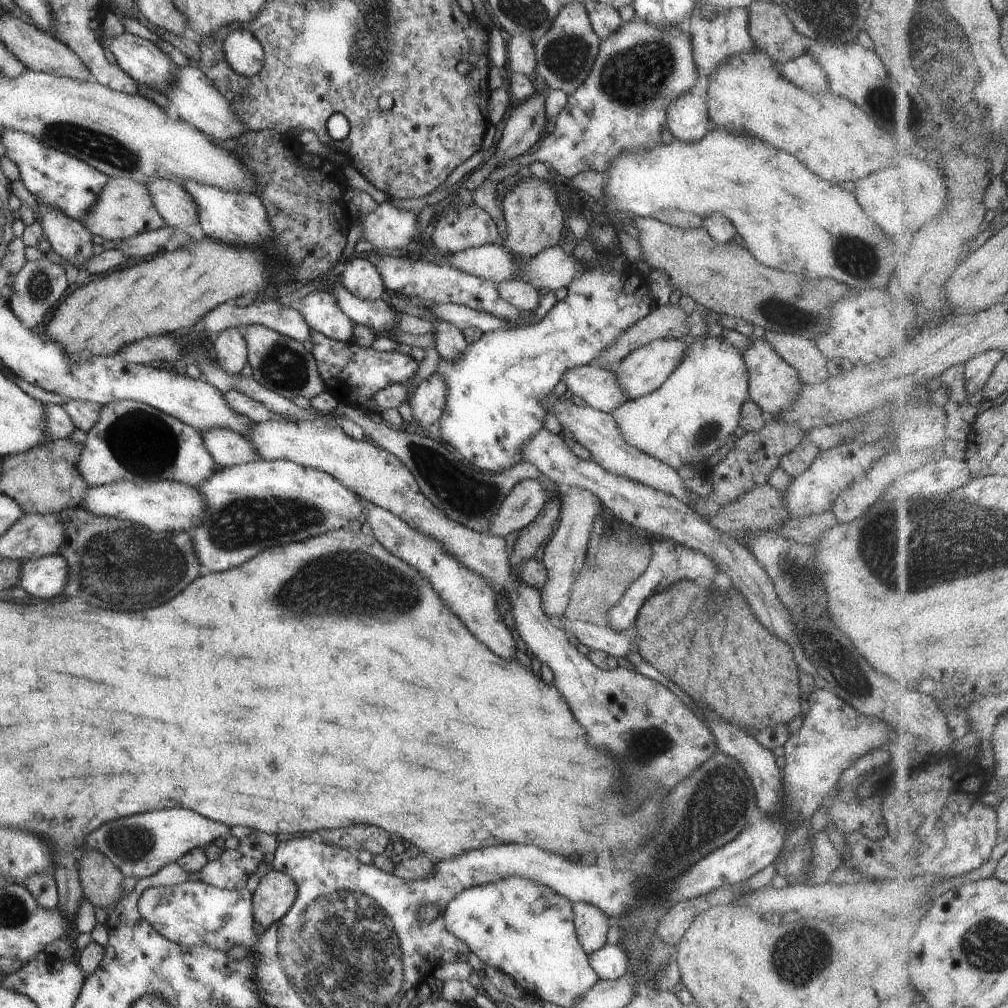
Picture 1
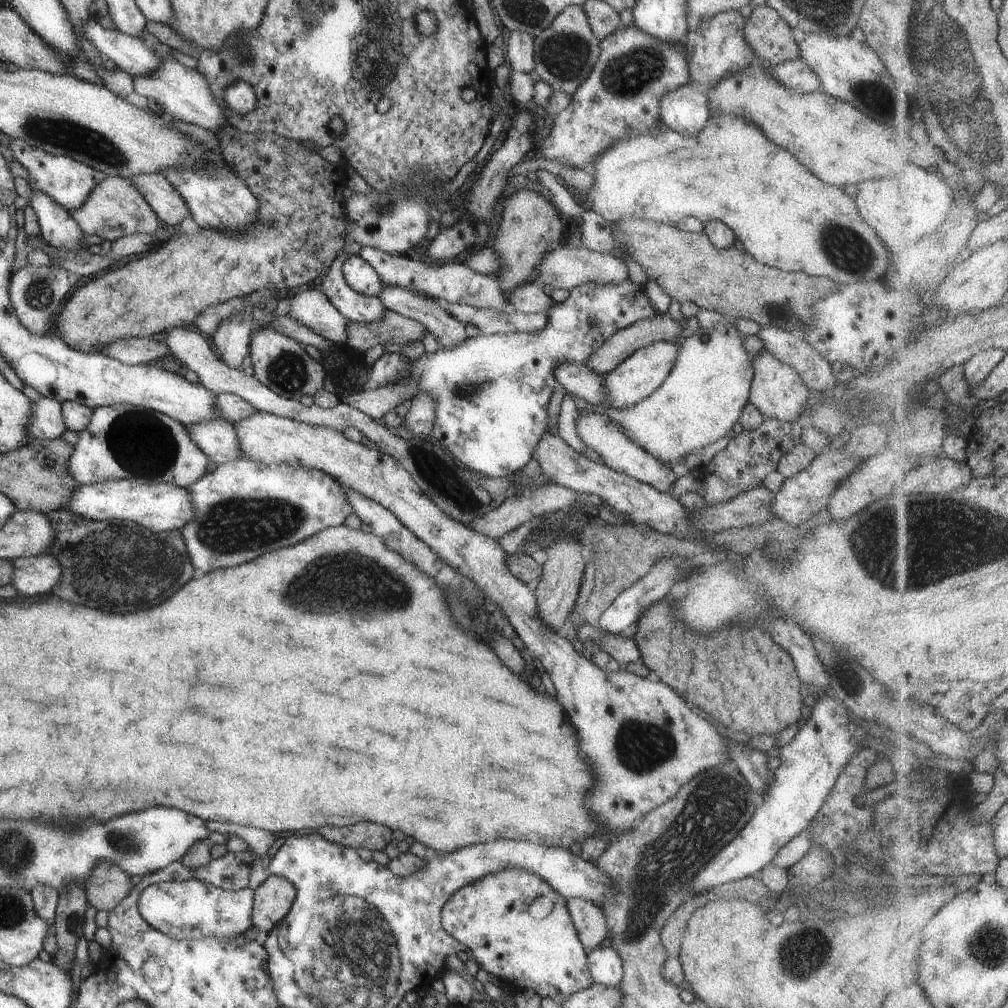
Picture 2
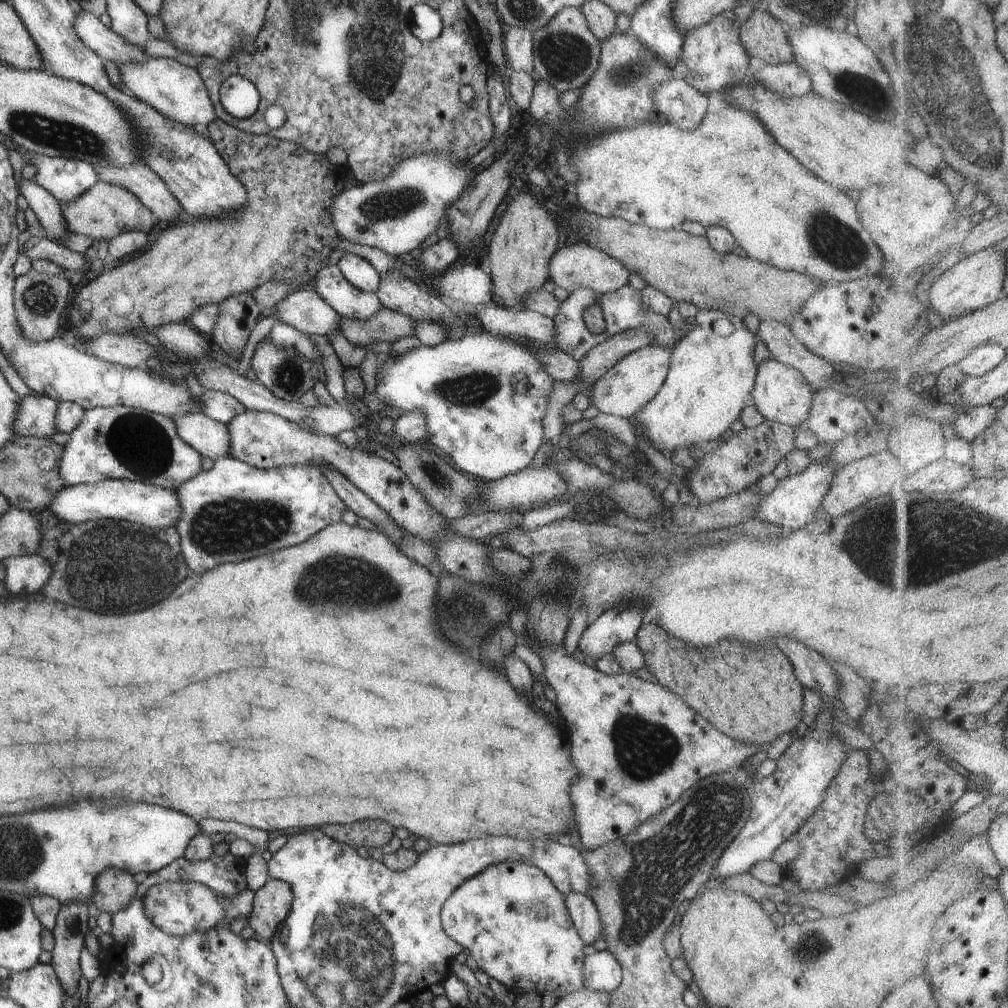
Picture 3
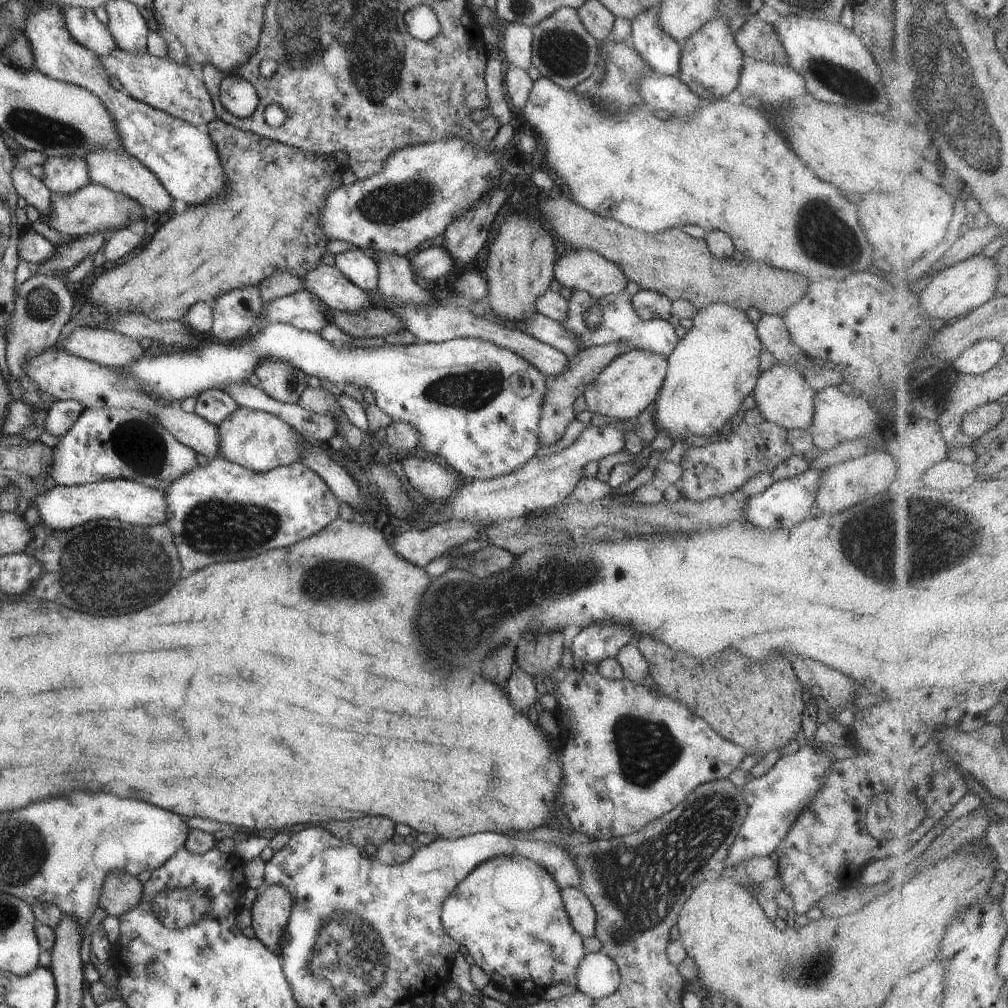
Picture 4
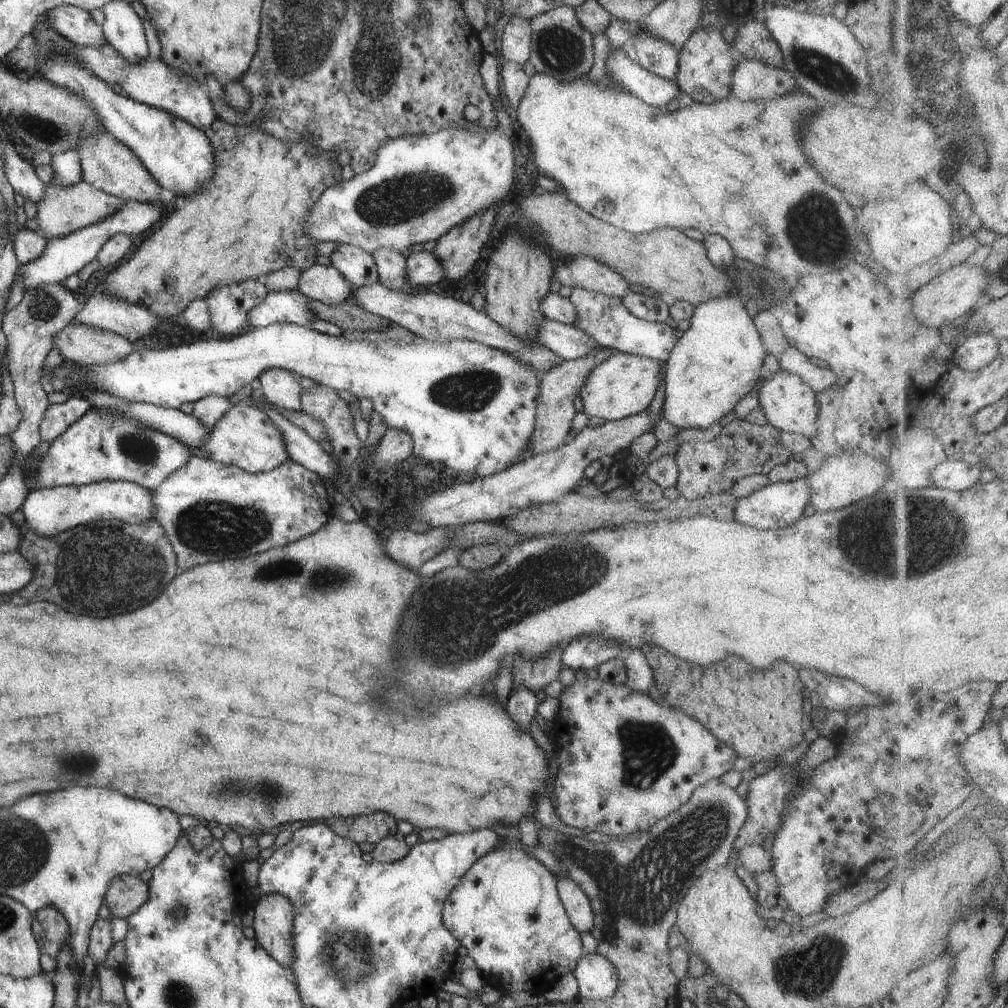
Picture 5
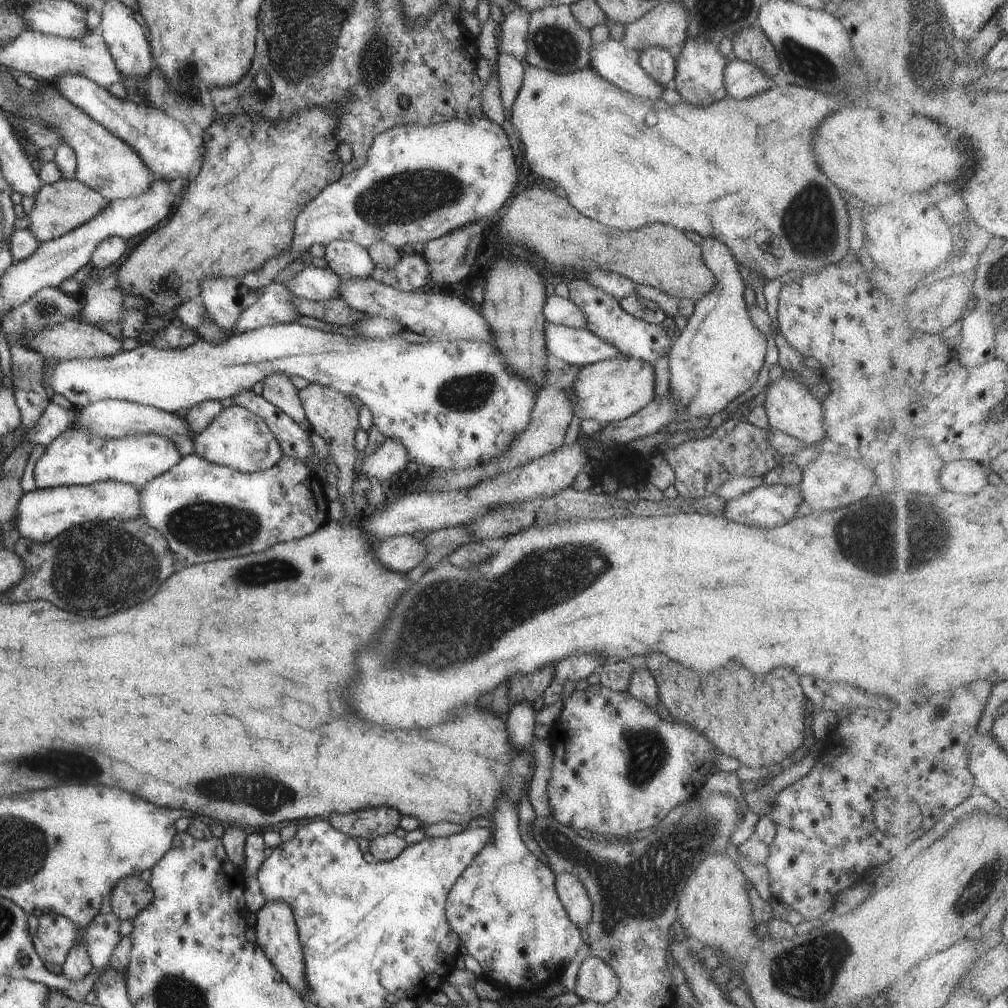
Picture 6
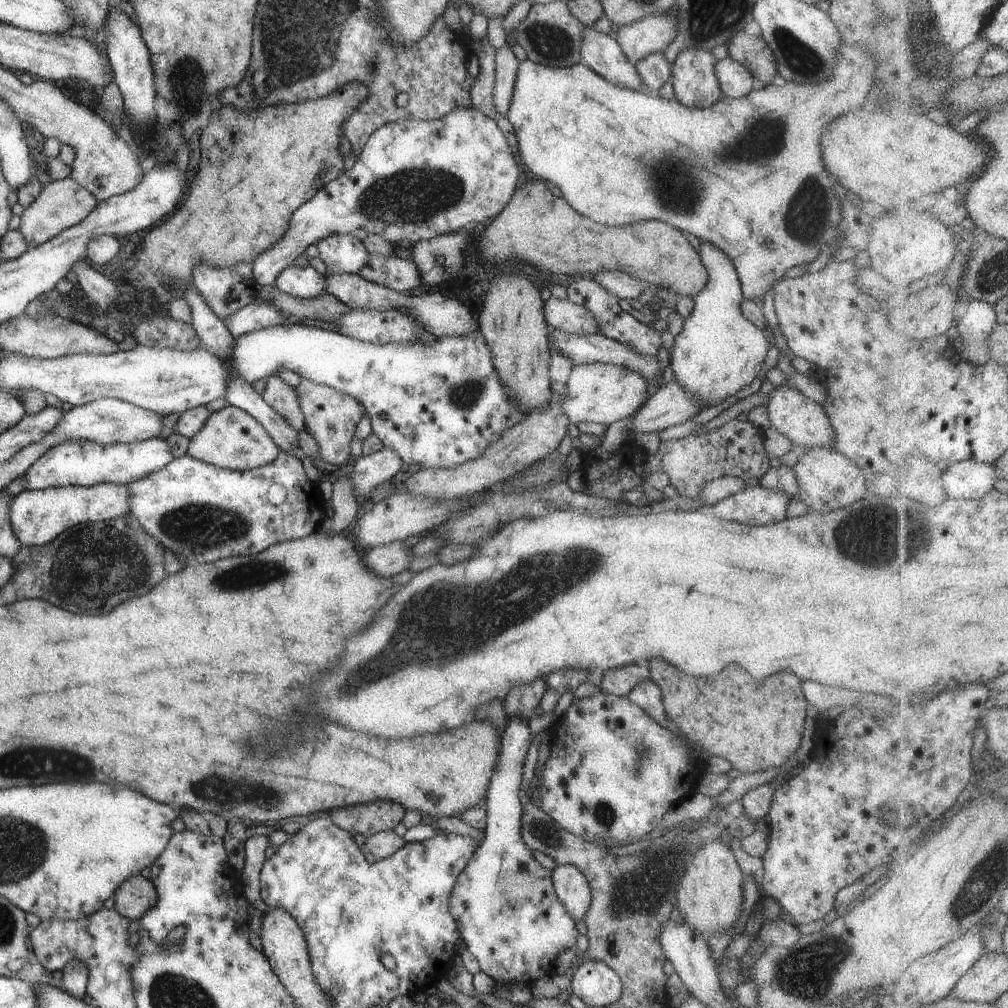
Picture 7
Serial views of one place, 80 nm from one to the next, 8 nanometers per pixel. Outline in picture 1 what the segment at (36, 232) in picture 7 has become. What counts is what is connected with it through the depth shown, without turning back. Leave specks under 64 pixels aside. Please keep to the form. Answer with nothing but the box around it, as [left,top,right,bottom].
[79,177,165,242]

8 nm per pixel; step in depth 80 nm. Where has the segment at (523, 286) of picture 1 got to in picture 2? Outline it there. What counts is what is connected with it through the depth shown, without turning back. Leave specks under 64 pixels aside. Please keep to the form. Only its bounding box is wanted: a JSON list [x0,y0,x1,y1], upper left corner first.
[505,282,553,313]

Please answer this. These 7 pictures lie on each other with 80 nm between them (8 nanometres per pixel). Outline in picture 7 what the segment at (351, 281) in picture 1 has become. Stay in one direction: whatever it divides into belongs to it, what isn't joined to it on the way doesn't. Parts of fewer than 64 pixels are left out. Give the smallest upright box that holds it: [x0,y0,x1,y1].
[315,234,368,274]

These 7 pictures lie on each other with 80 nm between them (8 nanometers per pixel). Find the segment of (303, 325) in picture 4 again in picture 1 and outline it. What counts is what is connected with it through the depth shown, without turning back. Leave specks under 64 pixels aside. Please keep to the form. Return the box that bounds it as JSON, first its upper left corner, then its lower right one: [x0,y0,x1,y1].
[297,290,354,343]

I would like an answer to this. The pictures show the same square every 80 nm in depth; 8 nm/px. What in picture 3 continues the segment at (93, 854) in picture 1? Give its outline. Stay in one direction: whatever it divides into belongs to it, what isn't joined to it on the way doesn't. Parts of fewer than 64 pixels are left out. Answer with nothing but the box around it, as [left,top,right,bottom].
[89,867,136,915]

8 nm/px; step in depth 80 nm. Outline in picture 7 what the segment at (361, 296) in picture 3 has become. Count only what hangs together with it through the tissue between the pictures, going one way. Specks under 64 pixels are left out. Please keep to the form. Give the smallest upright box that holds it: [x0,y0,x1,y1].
[274,265,325,298]

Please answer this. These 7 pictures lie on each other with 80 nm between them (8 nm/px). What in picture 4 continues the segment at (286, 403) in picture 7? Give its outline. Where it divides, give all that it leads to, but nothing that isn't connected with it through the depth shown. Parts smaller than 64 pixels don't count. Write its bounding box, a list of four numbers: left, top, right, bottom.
[252,359,307,404]

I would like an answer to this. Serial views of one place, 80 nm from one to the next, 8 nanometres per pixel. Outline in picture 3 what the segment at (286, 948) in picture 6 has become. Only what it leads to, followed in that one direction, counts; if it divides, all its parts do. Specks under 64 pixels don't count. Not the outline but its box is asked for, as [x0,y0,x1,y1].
[247,878,292,942]

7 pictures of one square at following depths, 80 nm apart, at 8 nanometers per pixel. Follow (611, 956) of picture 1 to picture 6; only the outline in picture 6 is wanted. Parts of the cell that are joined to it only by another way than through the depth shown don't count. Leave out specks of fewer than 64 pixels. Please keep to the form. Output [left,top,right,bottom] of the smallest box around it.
[574,954,619,1004]

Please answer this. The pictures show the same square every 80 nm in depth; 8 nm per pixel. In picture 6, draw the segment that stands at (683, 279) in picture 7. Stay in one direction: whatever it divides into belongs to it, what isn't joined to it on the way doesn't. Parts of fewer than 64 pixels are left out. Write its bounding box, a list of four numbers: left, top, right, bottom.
[497,188,714,303]

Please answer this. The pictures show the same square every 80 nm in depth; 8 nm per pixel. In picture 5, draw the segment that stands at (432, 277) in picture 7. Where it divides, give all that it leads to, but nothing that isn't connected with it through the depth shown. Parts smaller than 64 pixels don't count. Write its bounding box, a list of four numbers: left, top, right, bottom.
[432,206,495,280]

